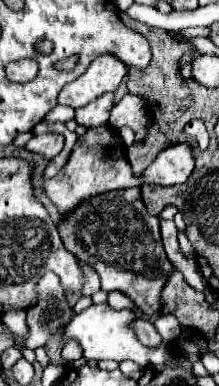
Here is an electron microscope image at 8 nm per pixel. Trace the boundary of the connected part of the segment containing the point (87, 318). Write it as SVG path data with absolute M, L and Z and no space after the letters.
M91 304L89 308L85 308L83 312L79 312L69 326L65 328L63 340L71 340L77 338L79 344L83 346L83 358L85 360L115 360L115 362L123 362L123 360L131 360L139 366L155 366L155 364L163 364L163 366L177 366L177 360L173 356L173 346L171 344L161 344L157 348L147 348L137 340L135 330L131 328L133 320L135 320L135 312L133 310L113 310L109 304Z

